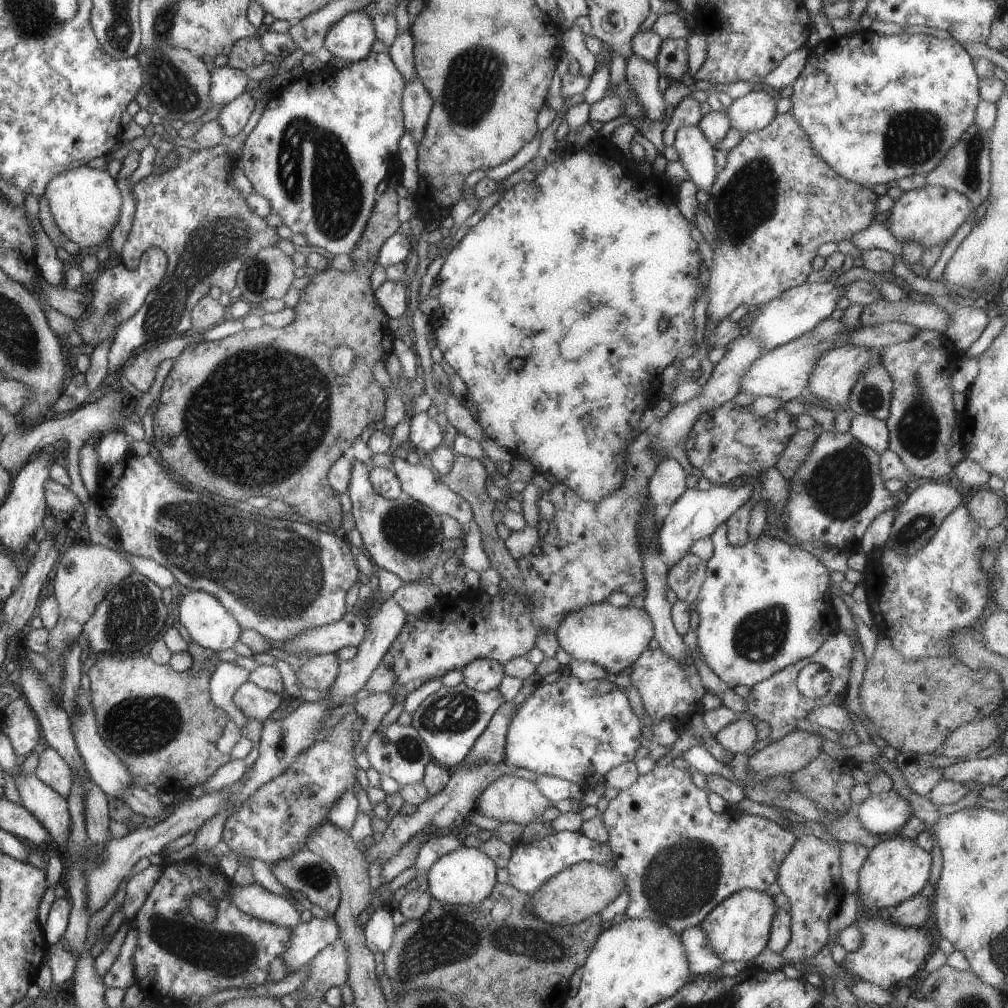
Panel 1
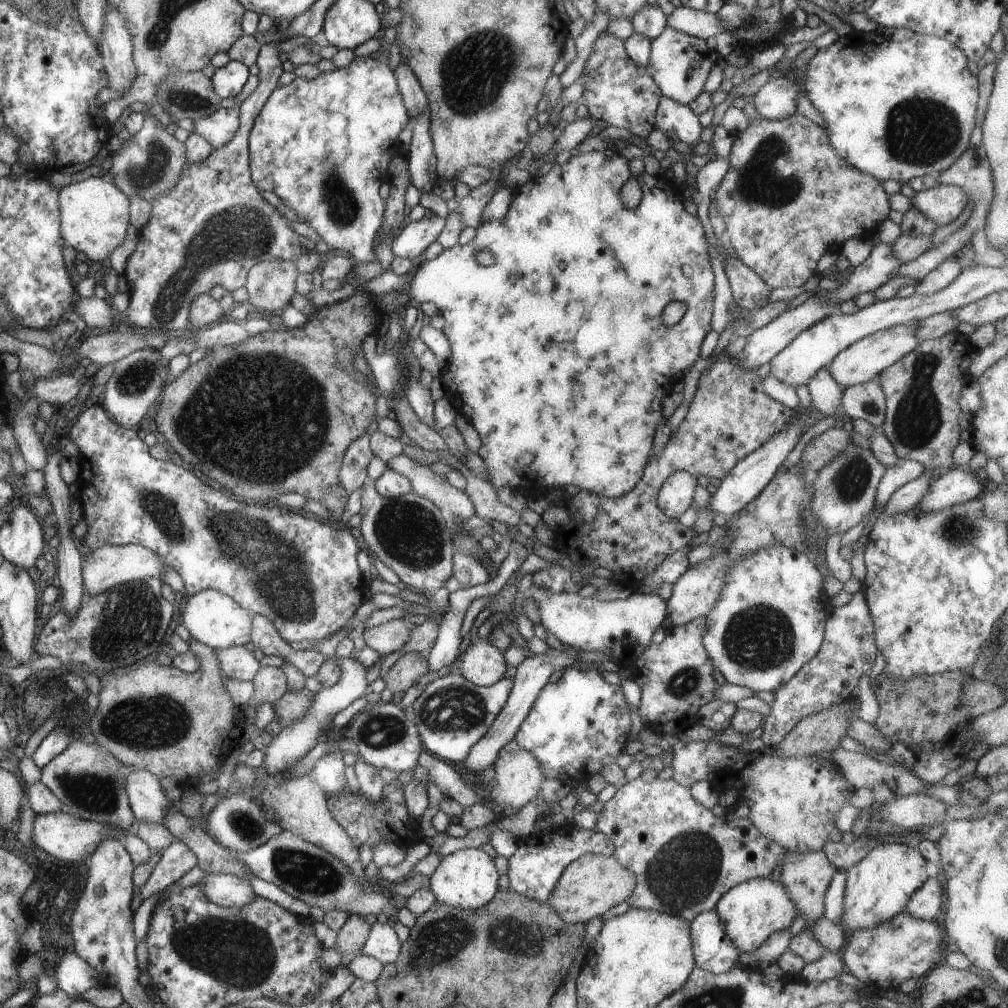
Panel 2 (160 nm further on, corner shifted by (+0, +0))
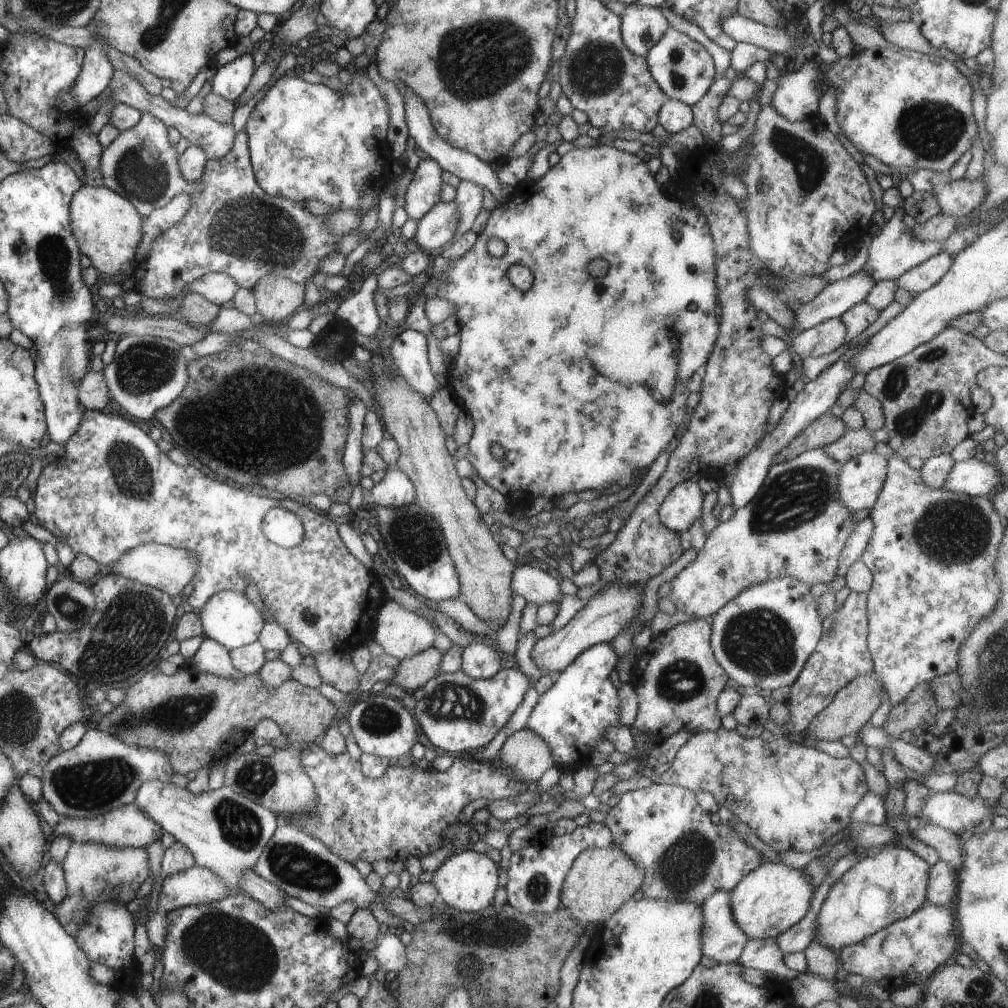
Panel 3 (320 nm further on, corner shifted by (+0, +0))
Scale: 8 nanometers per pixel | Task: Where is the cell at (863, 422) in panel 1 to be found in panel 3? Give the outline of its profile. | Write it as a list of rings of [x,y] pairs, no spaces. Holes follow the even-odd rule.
[[[893,454],[887,458],[888,473],[882,490],[880,490],[878,499],[870,512],[872,524],[874,524],[874,531],[870,536],[870,541],[866,546],[866,550],[860,561],[873,576],[872,588],[867,595],[867,610],[868,610],[868,650],[872,654],[873,673],[877,676],[878,680],[882,682],[882,686],[887,692],[887,698],[890,699],[892,706],[900,704],[904,698],[922,682],[930,682],[934,678],[957,672],[960,662],[958,662],[958,654],[960,648],[964,646],[964,640],[972,634],[972,630],[980,624],[980,620],[984,620],[988,614],[992,616],[996,606],[998,606],[998,598],[1000,598],[1000,588],[1002,582],[998,578],[998,570],[996,570],[996,558],[1000,552],[1000,542],[1002,542],[1002,534],[1004,534],[1004,526],[1002,526],[1001,517],[994,509],[992,502],[988,497],[974,497],[970,498],[968,494],[956,494],[950,490],[941,488],[930,488],[924,484],[920,476],[920,470],[915,470],[911,467],[907,460],[900,458],[898,454]]]

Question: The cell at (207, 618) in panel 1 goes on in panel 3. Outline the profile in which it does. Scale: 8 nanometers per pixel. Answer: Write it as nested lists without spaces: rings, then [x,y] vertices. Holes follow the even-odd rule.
[[[239,591],[216,592],[197,613],[202,622],[203,636],[216,640],[220,646],[224,646],[229,651],[257,641],[264,626],[267,625],[260,608],[251,598],[246,594],[240,594]]]

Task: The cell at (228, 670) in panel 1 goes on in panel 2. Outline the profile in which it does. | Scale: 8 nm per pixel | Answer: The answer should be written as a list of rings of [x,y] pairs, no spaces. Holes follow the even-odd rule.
[[[246,646],[217,650],[216,654],[222,664],[223,676],[236,682],[253,681],[261,668],[254,652],[250,652]]]

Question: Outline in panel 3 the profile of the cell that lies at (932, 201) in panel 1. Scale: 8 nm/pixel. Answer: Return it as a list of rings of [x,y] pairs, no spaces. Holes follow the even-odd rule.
[[[963,177],[961,180],[948,182],[942,190],[938,190],[938,194],[934,194],[940,212],[958,220],[969,216],[984,202],[984,184],[983,178],[968,180]]]

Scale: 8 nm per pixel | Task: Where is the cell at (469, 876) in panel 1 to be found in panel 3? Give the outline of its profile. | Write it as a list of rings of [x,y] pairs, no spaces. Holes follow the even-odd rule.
[[[466,849],[455,852],[447,858],[434,872],[432,884],[438,890],[439,901],[443,905],[466,913],[478,913],[495,904],[496,893],[499,890],[498,869],[487,854]]]

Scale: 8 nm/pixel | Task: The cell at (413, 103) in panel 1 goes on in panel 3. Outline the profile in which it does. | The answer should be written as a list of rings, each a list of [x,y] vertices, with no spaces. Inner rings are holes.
[[[430,156],[420,160],[414,178],[408,186],[403,207],[408,217],[416,220],[416,223],[441,202],[443,172],[438,162]]]

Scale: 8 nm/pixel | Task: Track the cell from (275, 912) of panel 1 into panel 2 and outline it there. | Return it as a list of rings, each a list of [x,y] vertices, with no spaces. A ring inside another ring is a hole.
[[[210,873],[199,884],[207,898],[218,906],[242,908],[258,900],[251,882],[234,874]]]

